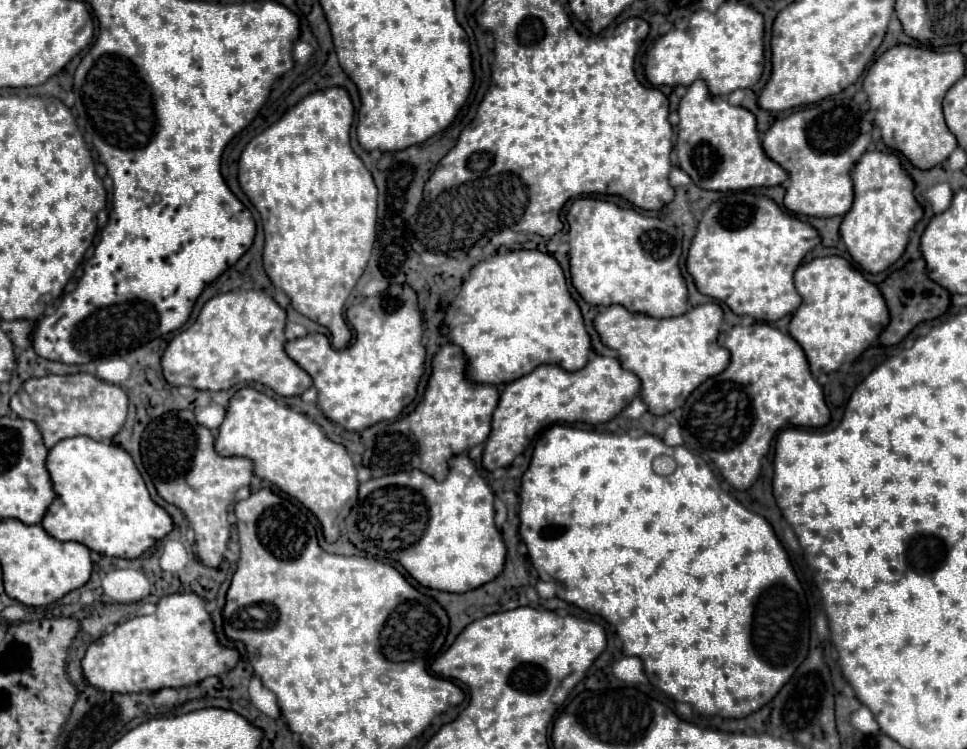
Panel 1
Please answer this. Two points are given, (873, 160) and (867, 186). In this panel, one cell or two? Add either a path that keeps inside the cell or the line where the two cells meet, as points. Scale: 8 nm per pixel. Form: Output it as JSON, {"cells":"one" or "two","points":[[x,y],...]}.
{"cells":"one","points":[[866,165]]}

